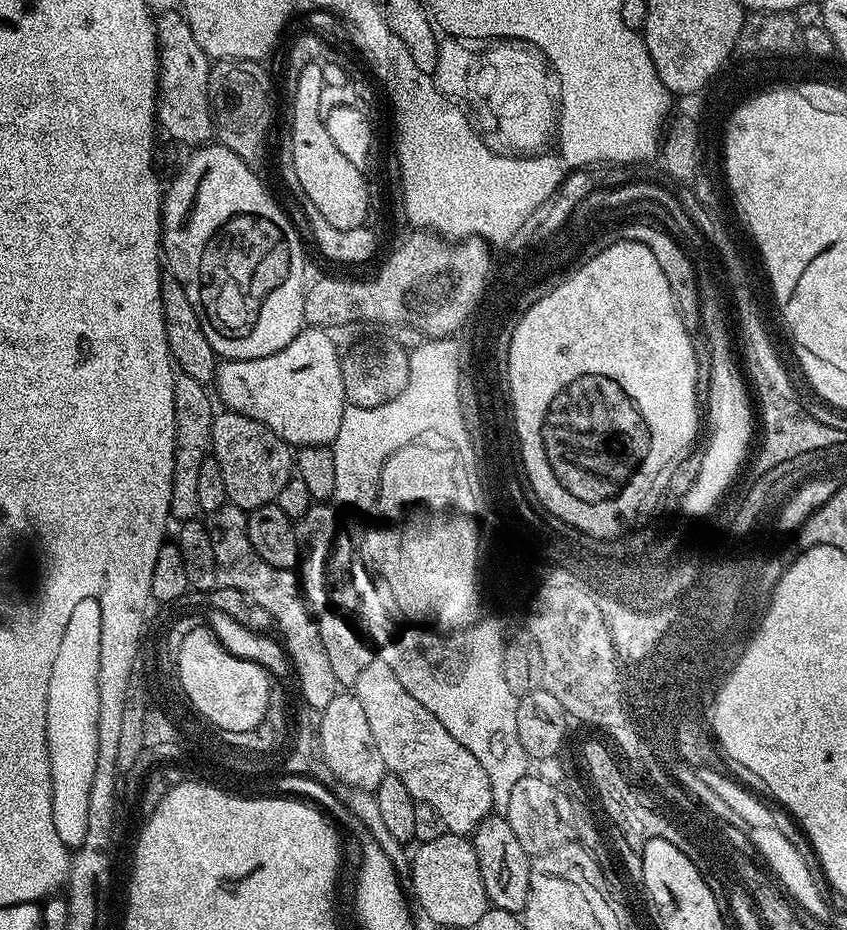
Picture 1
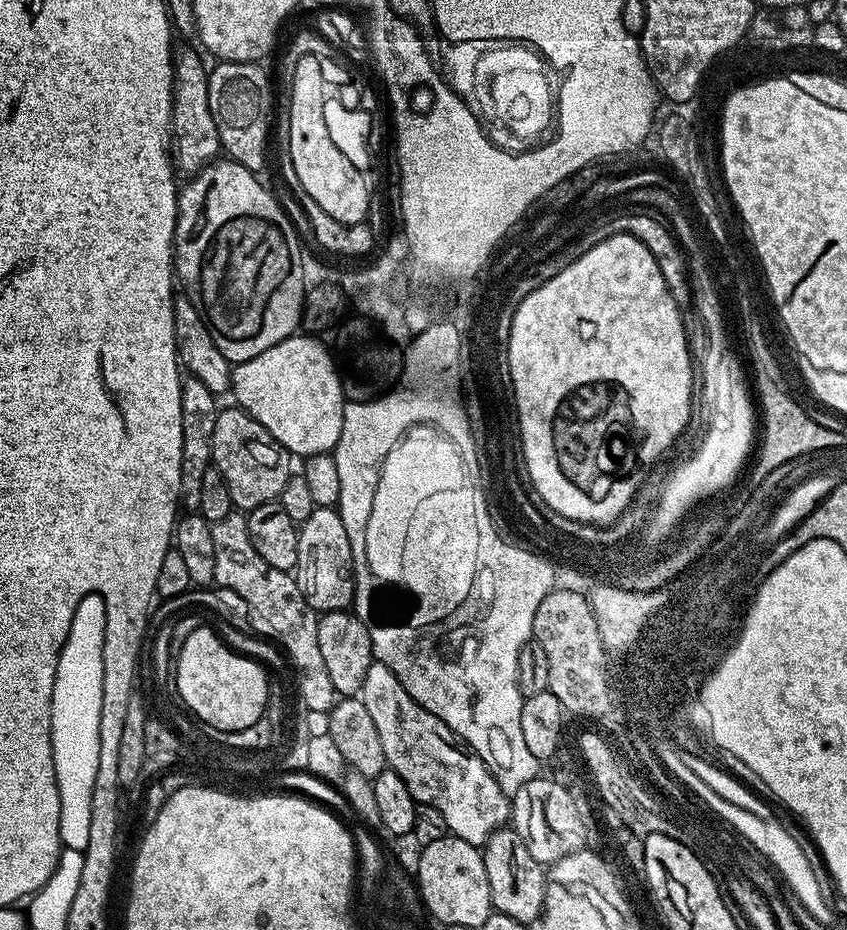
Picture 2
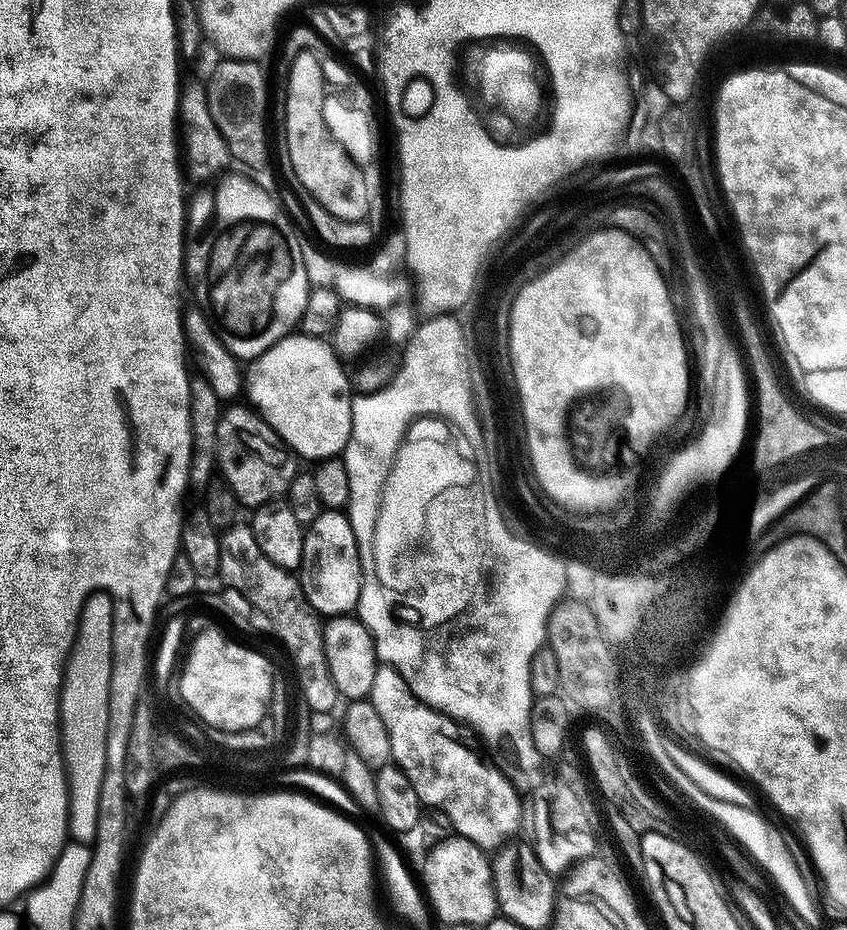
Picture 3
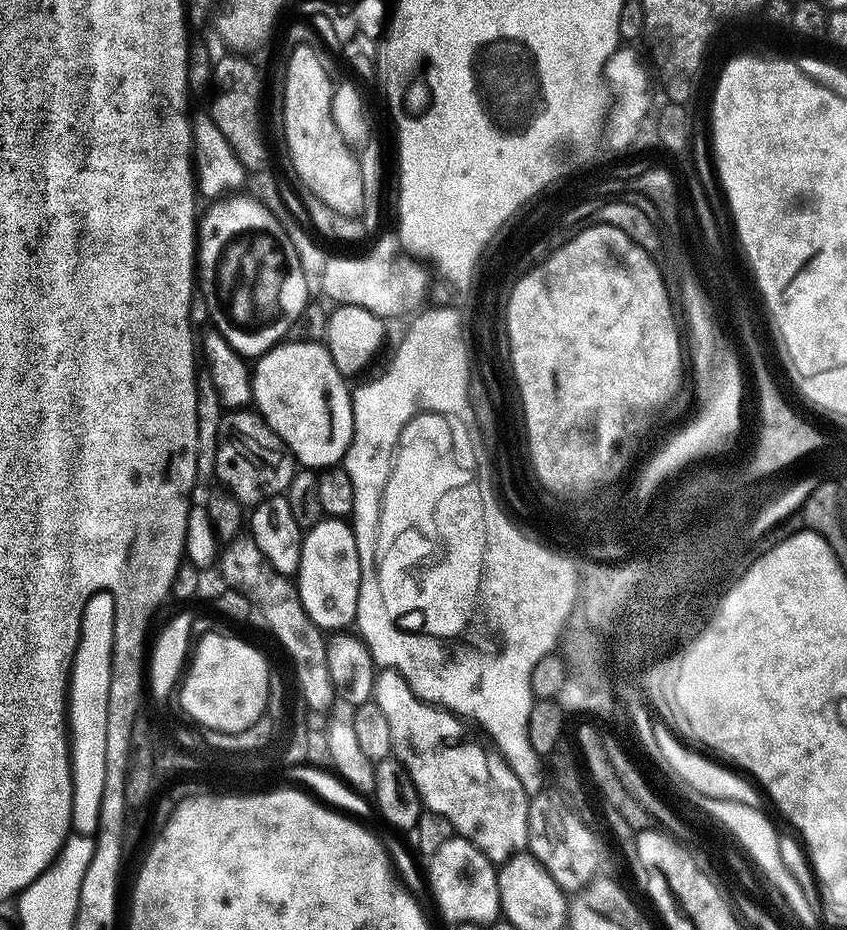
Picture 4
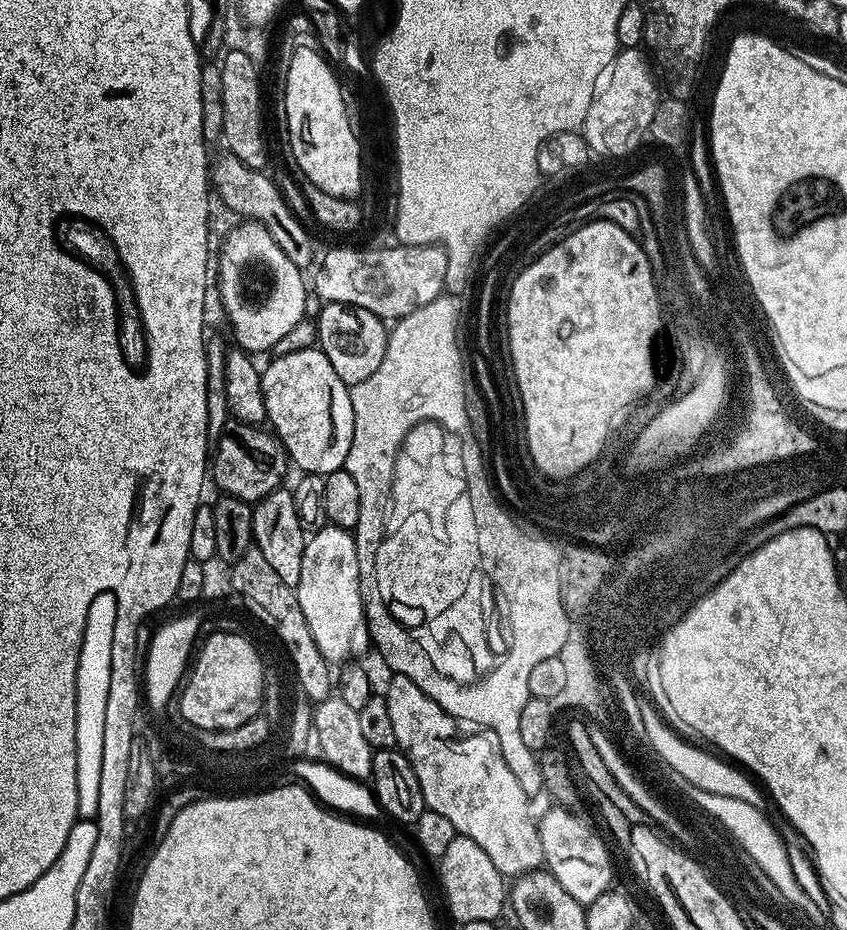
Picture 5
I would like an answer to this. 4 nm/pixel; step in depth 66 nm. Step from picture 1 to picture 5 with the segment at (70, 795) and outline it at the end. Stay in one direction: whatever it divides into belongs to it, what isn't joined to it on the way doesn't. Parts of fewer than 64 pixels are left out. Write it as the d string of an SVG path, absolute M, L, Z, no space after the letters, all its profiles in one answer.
M103 592L90 602L90 610L86 610L86 626L82 634L82 650L78 654L78 670L76 671L76 705L74 706L74 746L75 777L78 779L78 810L81 819L95 819L98 810L99 785L103 761L102 741L105 736L105 707L109 698L110 657L113 645L114 618L118 618L118 602L112 592Z

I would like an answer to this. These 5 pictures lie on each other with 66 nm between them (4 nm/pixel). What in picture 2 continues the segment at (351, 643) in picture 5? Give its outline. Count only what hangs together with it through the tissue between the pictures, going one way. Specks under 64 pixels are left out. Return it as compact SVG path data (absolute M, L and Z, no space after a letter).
M317 508L299 525L298 534L298 562L294 569L296 585L302 590L302 598L318 614L326 612L339 612L347 609L352 603L352 590L354 577L352 575L352 542L353 537L348 536L349 525L340 517L336 508Z

